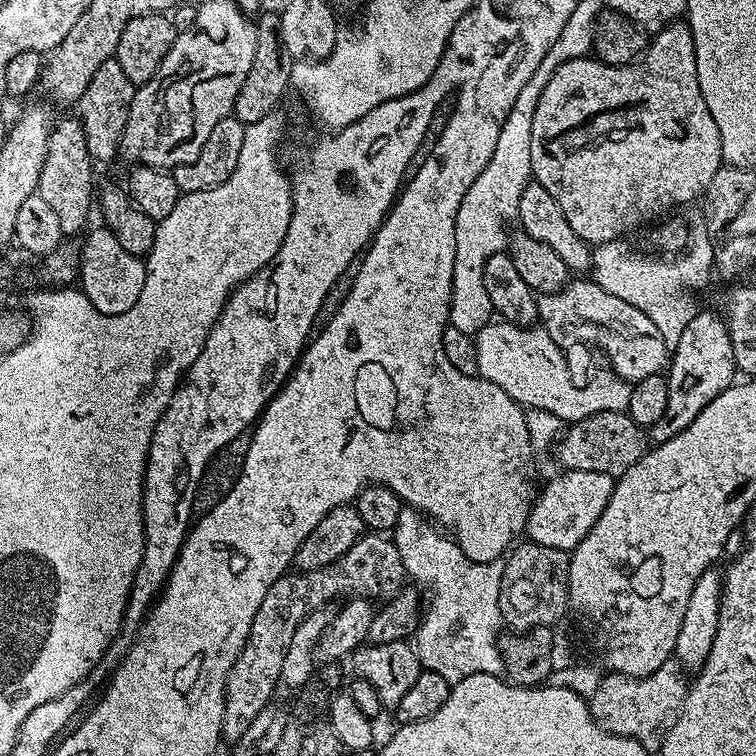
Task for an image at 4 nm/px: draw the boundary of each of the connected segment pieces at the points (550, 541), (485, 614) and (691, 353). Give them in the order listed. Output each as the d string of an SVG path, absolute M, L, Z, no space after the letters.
M567 470L559 473L548 485L539 489L538 495L532 505L532 513L528 516L526 536L531 543L542 546L554 546L558 550L571 553L573 548L590 534L594 522L606 510L606 502L610 502L613 477L601 472L590 470Z
M404 506L400 509L394 529L396 549L402 558L405 573L411 579L413 576L417 585L432 584L432 597L429 600L427 597L426 607L414 633L416 657L421 667L441 675L450 686L471 674L486 673L501 677L504 663L500 657L498 637L502 632L500 583L504 560L491 560L485 564L474 562L466 558L455 539L423 522L421 513Z
M697 311L696 316L690 318L686 330L682 330L678 342L671 349L670 363L666 369L668 382L666 411L662 413L662 418L658 418L656 424L651 425L651 439L653 436L653 441L661 444L674 438L674 434L686 430L686 426L690 426L690 422L694 422L694 418L702 414L707 404L714 402L718 394L732 387L737 376L734 346L730 342L727 319L721 313L719 316L716 312Z

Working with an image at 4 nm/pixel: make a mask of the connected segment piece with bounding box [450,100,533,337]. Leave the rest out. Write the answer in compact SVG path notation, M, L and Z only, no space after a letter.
M516 100L512 107L512 113L506 118L504 129L498 134L498 146L494 150L494 158L474 178L470 190L464 196L460 209L456 215L456 245L454 246L454 270L452 271L452 303L450 305L450 324L462 330L466 335L475 337L488 324L488 319L494 316L490 294L486 294L486 282L484 281L484 263L490 254L494 254L509 243L510 232L504 229L504 220L517 215L519 199L522 192L533 179L532 163L530 162L530 140L524 140L524 116L532 116L522 112L524 100Z

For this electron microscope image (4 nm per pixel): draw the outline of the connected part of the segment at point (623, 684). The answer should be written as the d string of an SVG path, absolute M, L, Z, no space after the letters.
M669 662L652 674L645 676L624 676L621 672L608 672L601 679L598 690L587 697L588 709L596 724L610 734L636 740L643 748L659 749L660 741L670 723L684 705L684 695L689 685L684 676Z

